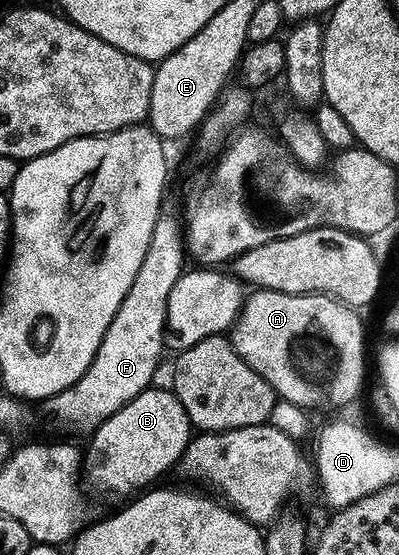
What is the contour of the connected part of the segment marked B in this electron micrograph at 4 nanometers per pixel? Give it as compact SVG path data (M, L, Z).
M151 385L132 397L89 436L90 448L84 451L84 479L92 490L102 495L133 496L157 484L161 480L158 478L181 459L192 438L190 418L173 390L158 386Z

